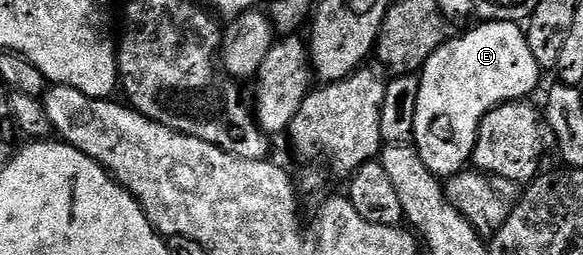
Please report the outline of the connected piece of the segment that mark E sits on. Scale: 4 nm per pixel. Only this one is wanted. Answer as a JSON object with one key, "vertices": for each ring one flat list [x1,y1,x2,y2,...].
{"vertices":[[486,21,477,23,472,26,474,29,466,31,462,37,456,35,446,39,439,48,433,52,431,59,427,59,427,63,419,71,422,80,419,87,419,103,415,106,415,131,413,132,413,141,418,154,422,157,423,163,433,172,438,179,448,179,454,177,456,173,462,172,470,164,473,148,475,147,475,139,479,131,479,123,485,118,496,105,506,105,509,101,523,101,532,98,533,92,537,89,543,77,543,71,539,67,539,63,535,63,535,55,531,55,531,47,527,47,527,39,525,38,524,28,516,21]]}

